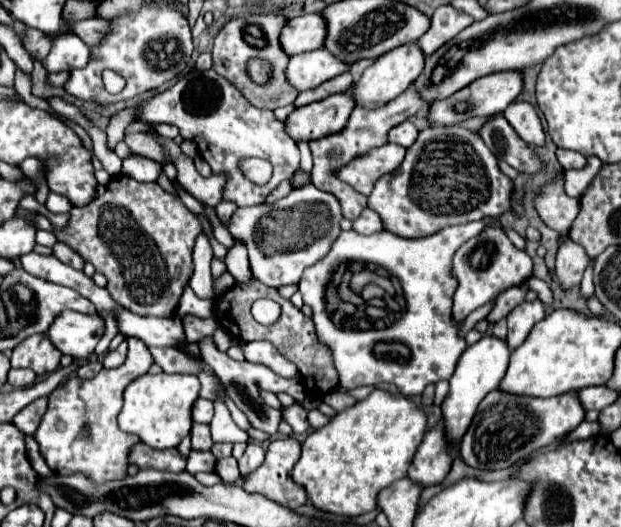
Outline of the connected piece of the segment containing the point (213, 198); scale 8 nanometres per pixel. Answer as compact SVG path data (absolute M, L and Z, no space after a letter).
M161 138L161 144L167 148L169 154L173 154L173 162L177 166L177 182L185 188L185 192L189 192L193 198L197 198L199 202L203 202L205 206L209 208L215 208L221 200L223 200L223 188L227 184L227 174L221 172L221 174L213 174L209 178L203 178L195 166L193 166L193 160L183 156L179 146L173 142L173 140L167 140L167 138Z

